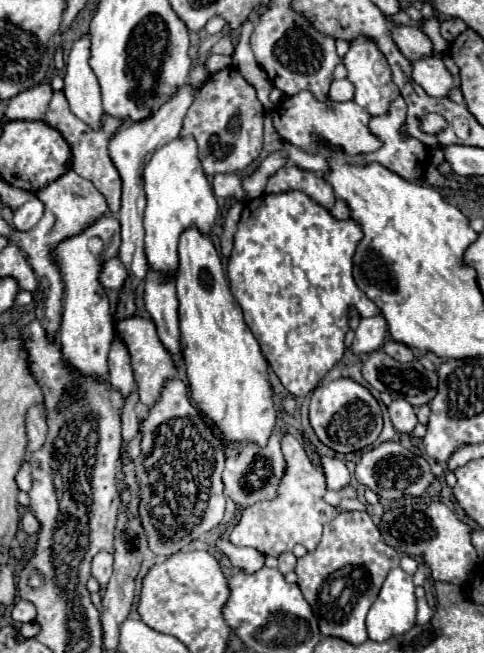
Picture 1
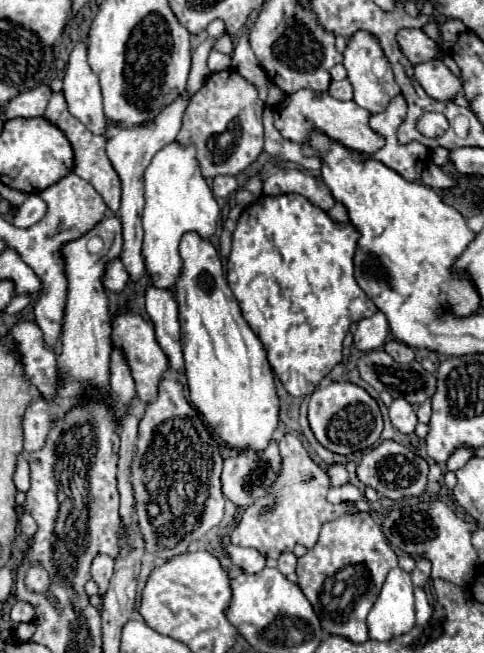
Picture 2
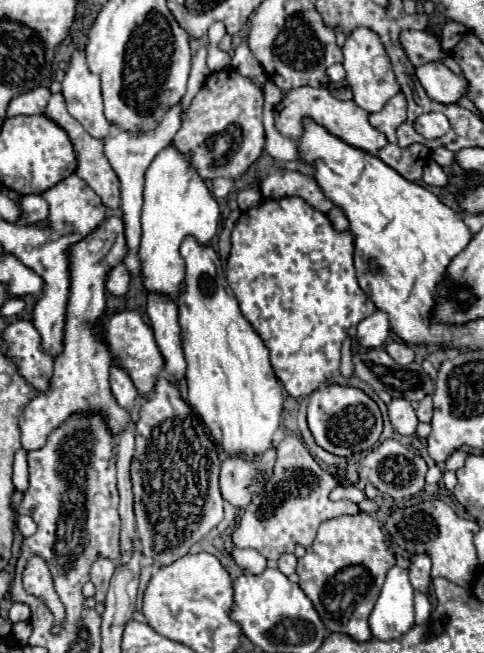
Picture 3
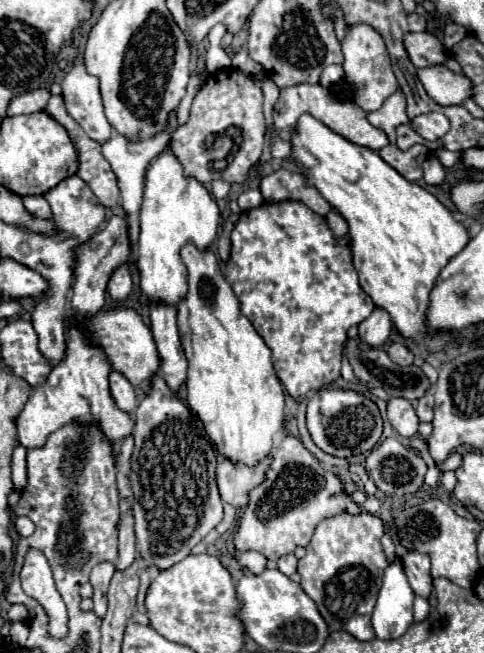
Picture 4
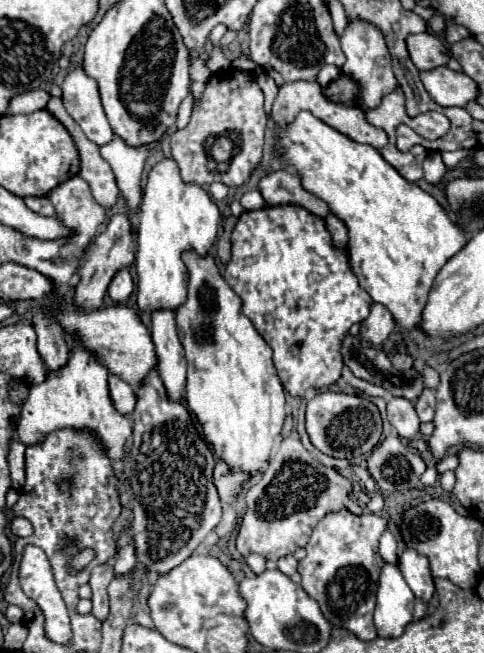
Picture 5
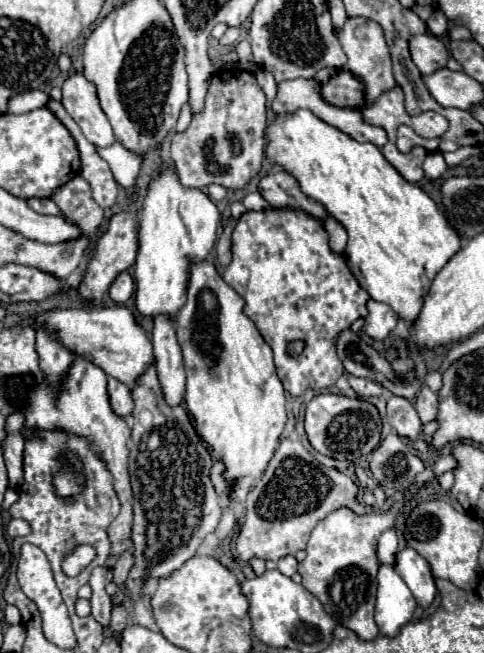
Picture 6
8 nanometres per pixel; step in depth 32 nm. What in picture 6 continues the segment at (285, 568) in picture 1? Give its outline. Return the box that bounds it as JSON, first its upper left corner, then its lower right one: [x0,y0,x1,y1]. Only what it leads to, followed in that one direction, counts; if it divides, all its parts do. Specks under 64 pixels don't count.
[278,556,298,576]

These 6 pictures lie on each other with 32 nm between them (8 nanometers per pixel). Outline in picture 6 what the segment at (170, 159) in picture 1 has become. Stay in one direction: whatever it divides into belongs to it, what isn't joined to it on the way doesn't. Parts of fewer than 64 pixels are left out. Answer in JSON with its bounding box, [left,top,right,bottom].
[134,168,220,318]

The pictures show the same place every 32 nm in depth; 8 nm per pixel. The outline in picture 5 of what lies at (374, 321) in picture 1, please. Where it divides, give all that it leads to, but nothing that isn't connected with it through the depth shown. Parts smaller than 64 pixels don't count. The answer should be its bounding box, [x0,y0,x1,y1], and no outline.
[360,302,396,344]

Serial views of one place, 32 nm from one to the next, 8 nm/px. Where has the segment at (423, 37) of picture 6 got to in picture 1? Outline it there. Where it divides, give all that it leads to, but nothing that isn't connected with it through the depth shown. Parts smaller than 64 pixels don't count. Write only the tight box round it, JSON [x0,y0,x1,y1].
[394,26,434,60]

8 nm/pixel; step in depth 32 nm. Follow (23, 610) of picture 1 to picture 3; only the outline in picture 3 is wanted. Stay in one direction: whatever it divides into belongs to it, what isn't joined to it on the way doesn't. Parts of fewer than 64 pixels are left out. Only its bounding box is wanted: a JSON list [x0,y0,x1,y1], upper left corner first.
[8,604,30,622]

